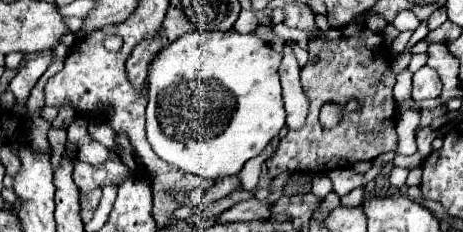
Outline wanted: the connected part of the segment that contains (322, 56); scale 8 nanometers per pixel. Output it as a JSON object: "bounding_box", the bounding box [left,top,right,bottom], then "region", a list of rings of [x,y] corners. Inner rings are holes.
{"bounding_box":[266,24,396,178],"region":[[[364,24],[332,28],[308,42],[308,54],[308,64],[302,68],[302,88],[306,90],[306,98],[310,98],[306,126],[280,140],[276,154],[266,162],[268,176],[276,178],[282,172],[326,174],[338,166],[344,168],[354,162],[374,160],[384,152],[396,150],[396,102],[392,96],[396,76],[390,72],[392,60],[382,34],[370,32]],[[350,98],[360,100],[362,112],[344,112],[336,128],[324,128],[318,120],[320,108],[326,102],[344,106]]]}

